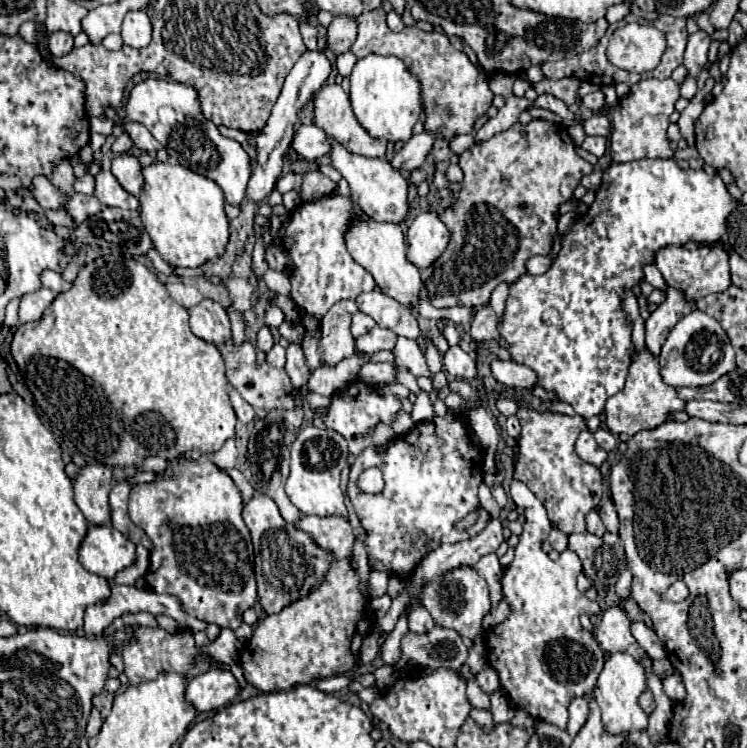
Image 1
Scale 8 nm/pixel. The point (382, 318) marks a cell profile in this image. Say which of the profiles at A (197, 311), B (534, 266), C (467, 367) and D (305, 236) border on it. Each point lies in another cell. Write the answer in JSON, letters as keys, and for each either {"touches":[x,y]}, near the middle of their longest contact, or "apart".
{"A":"apart","B":"apart","C":"apart","D":{"touches":[364,291]}}

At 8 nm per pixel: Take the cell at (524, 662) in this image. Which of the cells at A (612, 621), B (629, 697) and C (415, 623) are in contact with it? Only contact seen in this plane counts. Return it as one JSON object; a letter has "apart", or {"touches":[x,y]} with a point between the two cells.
{"A":{"touches":[599,644]},"B":{"touches":[599,674]},"C":"apart"}

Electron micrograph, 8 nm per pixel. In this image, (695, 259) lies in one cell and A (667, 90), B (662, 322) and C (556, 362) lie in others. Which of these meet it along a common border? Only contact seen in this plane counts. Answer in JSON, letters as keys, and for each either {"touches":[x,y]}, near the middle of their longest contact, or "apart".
{"A":"apart","B":{"touches":[682,294]},"C":{"touches":[664,247]}}

